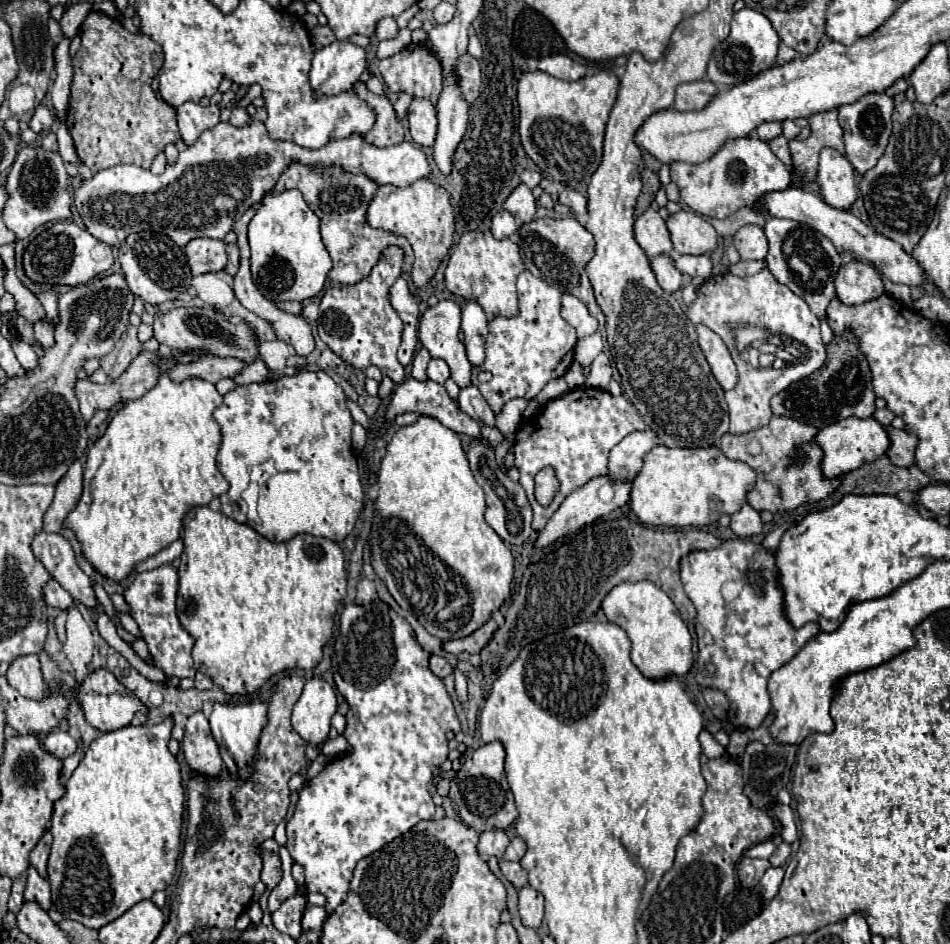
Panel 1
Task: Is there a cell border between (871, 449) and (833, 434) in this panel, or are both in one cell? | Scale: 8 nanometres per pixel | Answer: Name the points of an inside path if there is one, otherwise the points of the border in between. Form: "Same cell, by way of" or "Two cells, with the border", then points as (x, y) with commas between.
Same cell, by way of (852, 439)

